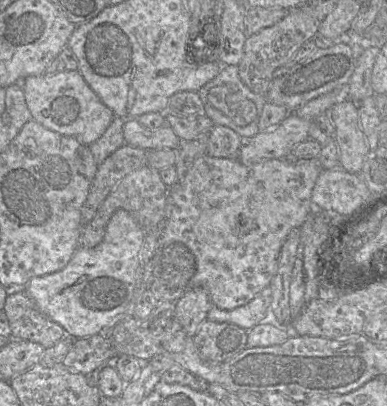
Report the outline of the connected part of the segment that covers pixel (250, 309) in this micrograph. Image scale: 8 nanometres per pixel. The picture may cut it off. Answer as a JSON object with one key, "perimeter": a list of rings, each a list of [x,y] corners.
{"perimeter":[[[268,286],[250,302],[235,309],[223,310],[213,305],[208,312],[208,319],[215,322],[233,323],[246,330],[250,330],[260,323],[265,323],[270,303],[271,295]]]}

